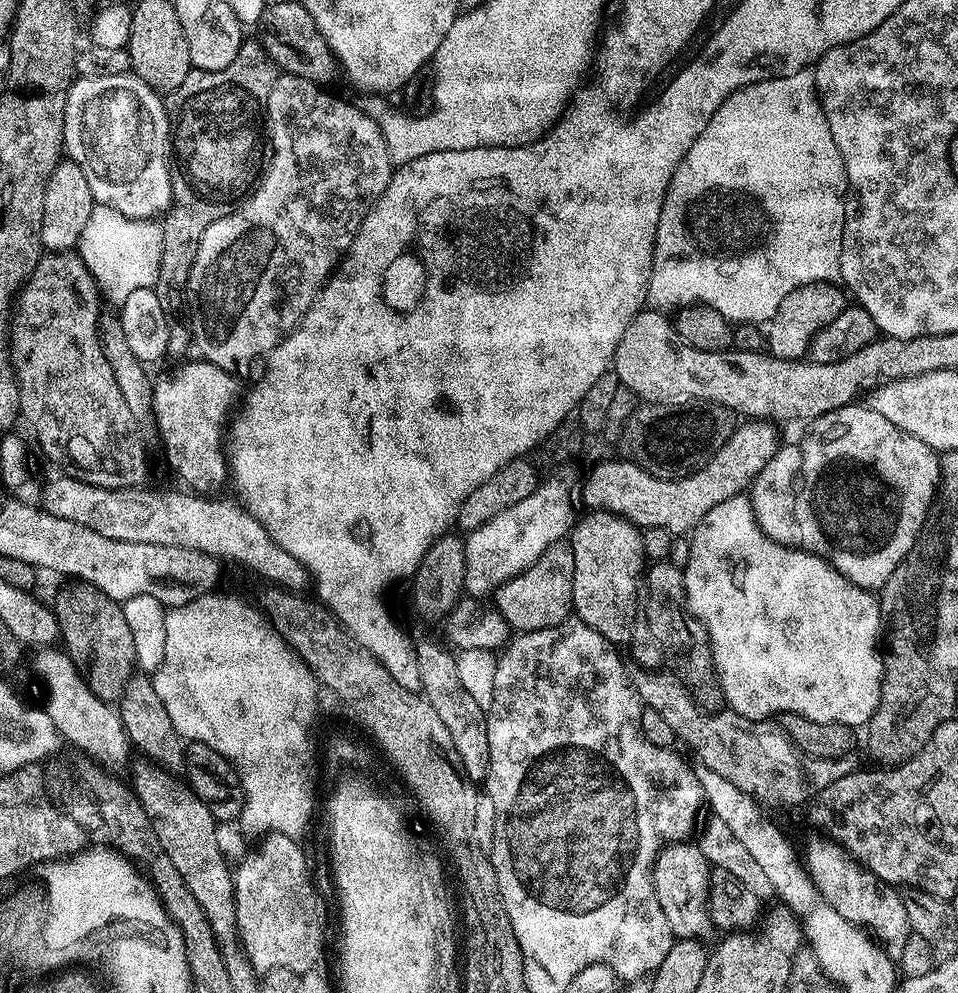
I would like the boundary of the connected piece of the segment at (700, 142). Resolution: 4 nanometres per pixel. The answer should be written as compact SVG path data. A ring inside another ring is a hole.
M803 68L789 76L773 76L771 80L760 80L740 88L724 99L722 106L718 106L714 118L710 118L706 130L702 130L694 146L690 146L686 158L682 158L678 170L674 170L674 178L670 178L666 198L662 202L662 214L658 218L647 303L656 310L676 310L685 304L705 304L718 310L718 314L725 316L729 322L763 325L772 319L778 306L782 306L782 298L786 298L786 294L808 284L840 280L844 202L849 195L846 166L842 162L842 154L838 154L838 146L834 146L834 134L830 134L824 107L820 104L820 93L816 90L816 73L812 68Z

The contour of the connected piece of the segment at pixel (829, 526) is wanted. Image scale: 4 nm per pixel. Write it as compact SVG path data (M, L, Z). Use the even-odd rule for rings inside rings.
M864 402L842 406L822 418L811 421L809 428L812 429L797 444L788 444L785 448L784 445L777 447L770 462L766 462L764 469L752 481L750 499L756 520L760 523L760 529L770 539L776 540L780 544L786 544L789 548L800 548L804 552L812 552L816 556L821 556L828 563L834 565L847 580L857 584L859 588L879 590L883 588L886 578L890 578L890 574L894 574L894 570L898 570L898 566L906 558L906 554L910 554L914 542L920 537L920 533L924 531L924 526L930 519L934 501L938 496L938 489L942 484L940 456L936 449L926 446L926 442L922 442L922 438L914 438L914 434L906 434L906 430L894 426L894 422L882 418L882 414L878 414L878 410L869 408Z

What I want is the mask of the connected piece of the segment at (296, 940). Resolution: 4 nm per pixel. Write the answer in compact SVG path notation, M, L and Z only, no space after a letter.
M269 832L257 844L260 845L253 852L246 853L244 861L234 868L240 944L257 974L279 968L298 973L313 971L326 952L321 947L321 929L326 924L326 917L316 913L315 897L312 897L311 891L314 880L308 877L308 860L296 845L299 843L281 832Z

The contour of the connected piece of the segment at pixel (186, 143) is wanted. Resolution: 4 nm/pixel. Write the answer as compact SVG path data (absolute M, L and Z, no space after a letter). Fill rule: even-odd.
M245 39L241 43L238 58L234 58L234 62L226 66L226 70L193 70L186 82L182 82L182 86L175 88L167 97L170 152L174 163L171 165L172 207L162 220L162 254L165 258L172 256L172 244L200 244L202 234L206 234L206 226L210 226L210 222L218 222L218 218L226 218L226 214L230 214L241 202L247 200L266 167L262 113L276 81L278 69L266 54L264 45L252 40Z

